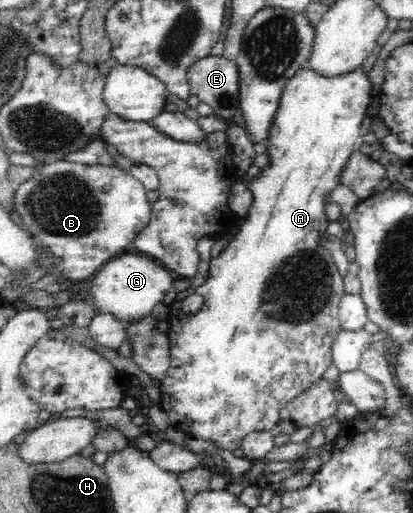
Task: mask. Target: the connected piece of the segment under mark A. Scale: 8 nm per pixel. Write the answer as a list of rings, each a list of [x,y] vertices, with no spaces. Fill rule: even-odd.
[[[305,66],[305,68],[297,70],[287,81],[280,98],[279,108],[275,118],[273,118],[273,124],[269,128],[269,136],[266,139],[268,146],[265,155],[269,157],[269,162],[267,162],[267,166],[263,166],[263,169],[255,178],[244,177],[245,183],[253,191],[253,204],[244,216],[244,223],[240,226],[239,232],[230,238],[228,245],[220,255],[212,258],[207,264],[209,278],[207,278],[205,284],[183,290],[169,306],[169,309],[171,309],[171,330],[167,330],[167,333],[170,339],[171,368],[166,370],[163,384],[160,384],[161,396],[158,404],[163,406],[171,427],[183,431],[187,436],[213,442],[219,448],[233,453],[235,449],[240,448],[242,439],[247,434],[255,431],[269,431],[274,425],[277,425],[280,422],[279,410],[291,403],[293,398],[297,398],[299,394],[309,390],[314,382],[322,378],[323,372],[332,365],[331,346],[337,334],[340,334],[343,330],[339,317],[339,306],[346,293],[344,280],[337,269],[335,260],[329,250],[322,246],[323,233],[330,223],[325,215],[325,205],[327,204],[325,198],[337,184],[340,184],[339,175],[342,168],[347,164],[351,154],[357,150],[362,136],[361,124],[365,122],[364,118],[372,101],[371,97],[371,80],[369,80],[368,72],[363,70],[361,66],[346,73],[333,74],[330,77]],[[194,293],[203,296],[205,299],[203,307],[193,316],[185,316],[183,312],[179,312],[179,316],[173,316],[173,308],[179,308],[177,302],[183,302]]]

